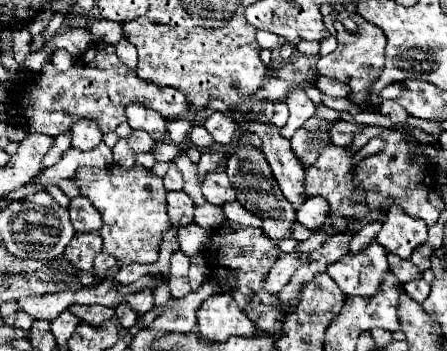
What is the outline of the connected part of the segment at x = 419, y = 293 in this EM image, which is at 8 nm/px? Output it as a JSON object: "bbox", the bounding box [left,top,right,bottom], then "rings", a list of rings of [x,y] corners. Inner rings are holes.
{"bbox":[403,278,429,302],"rings":[[[417,278],[417,280],[411,280],[411,282],[403,284],[403,290],[405,290],[407,294],[411,294],[413,300],[423,302],[423,300],[427,298],[427,294],[429,294],[429,284],[427,284],[423,278]]]}

